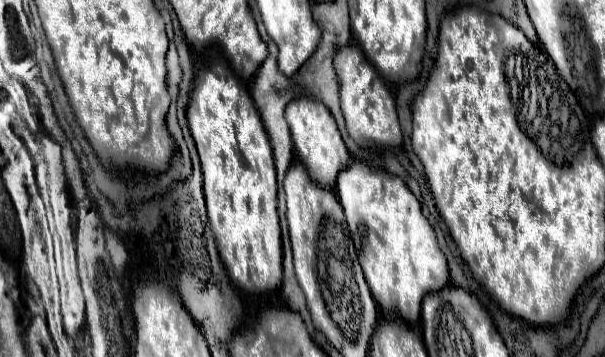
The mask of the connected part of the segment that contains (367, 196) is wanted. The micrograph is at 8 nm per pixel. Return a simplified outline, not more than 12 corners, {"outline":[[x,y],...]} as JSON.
{"outline":[[351,160],[337,198],[373,298],[413,324],[447,260],[399,176]]}

